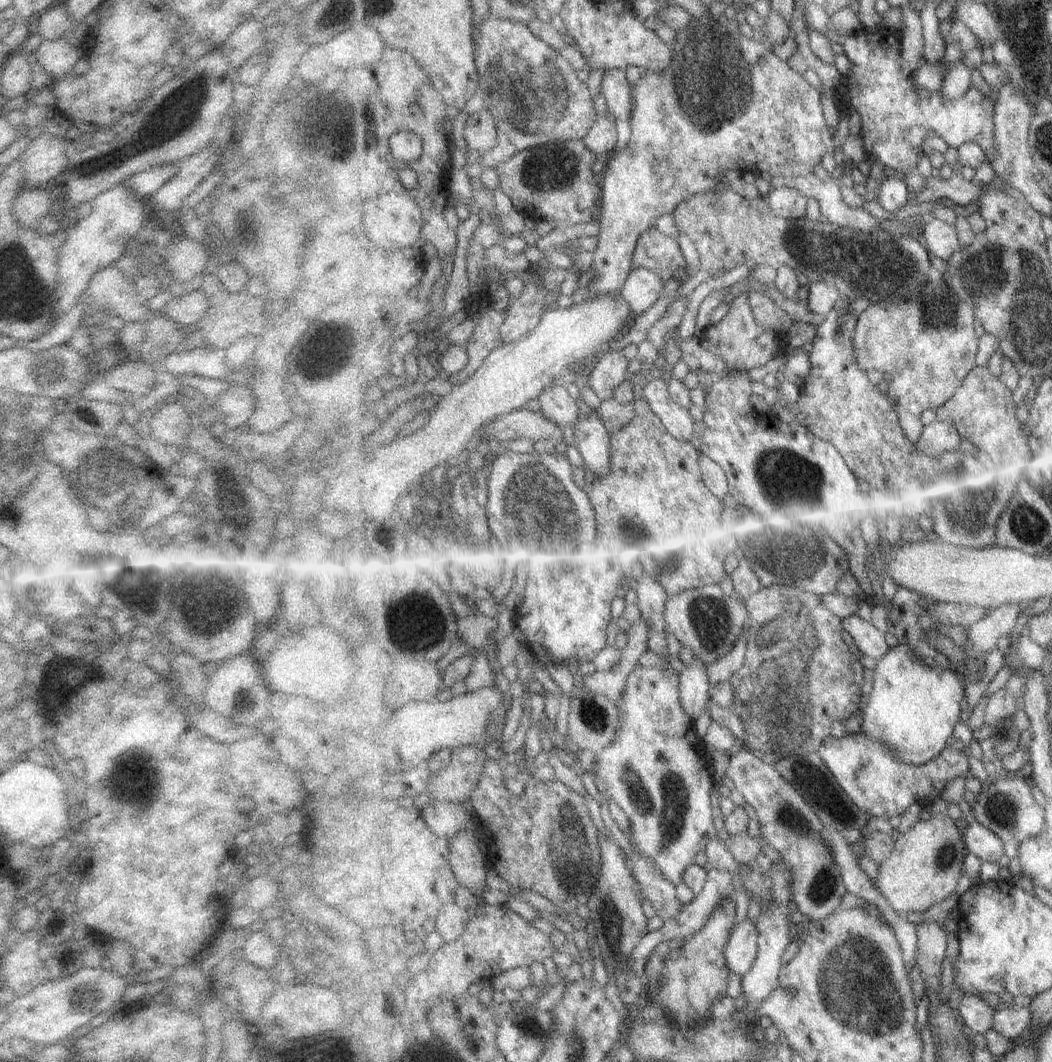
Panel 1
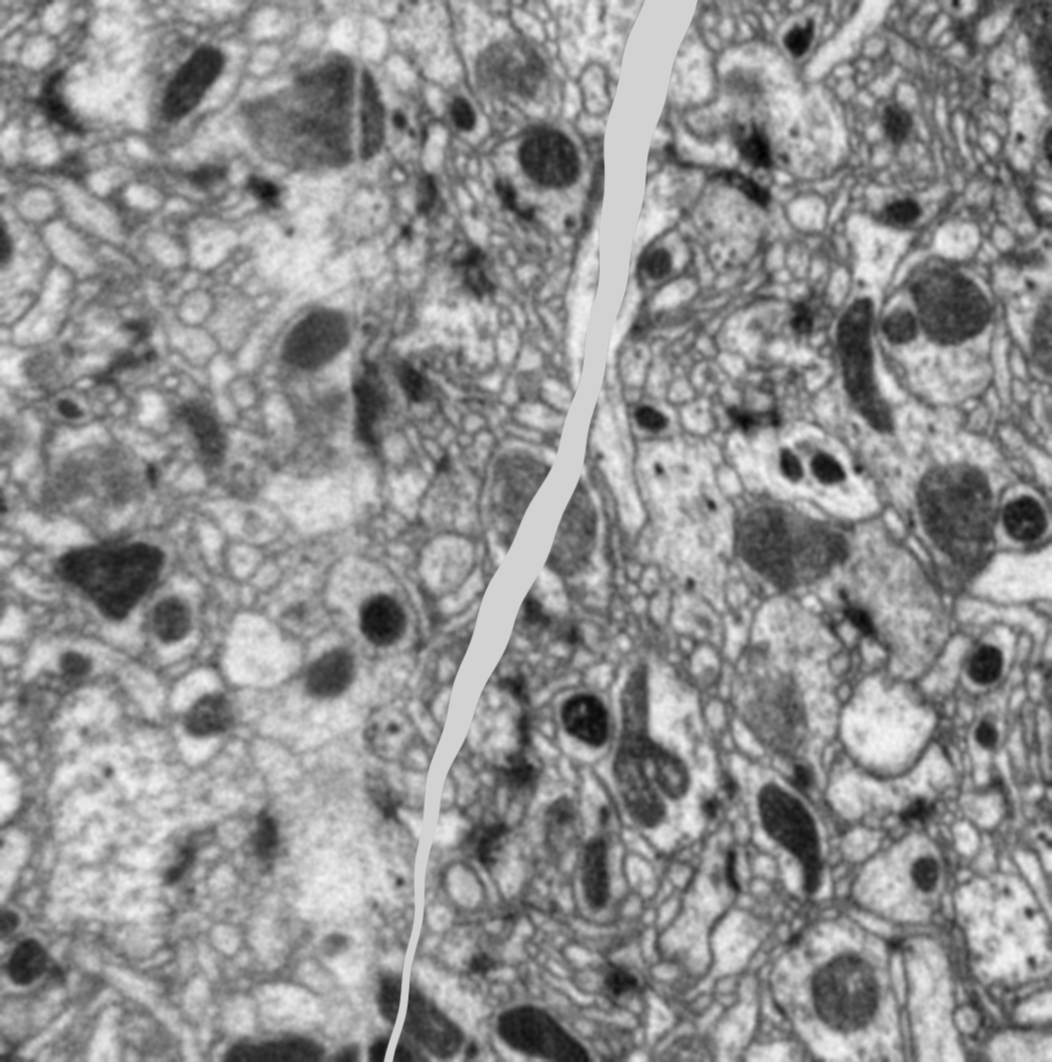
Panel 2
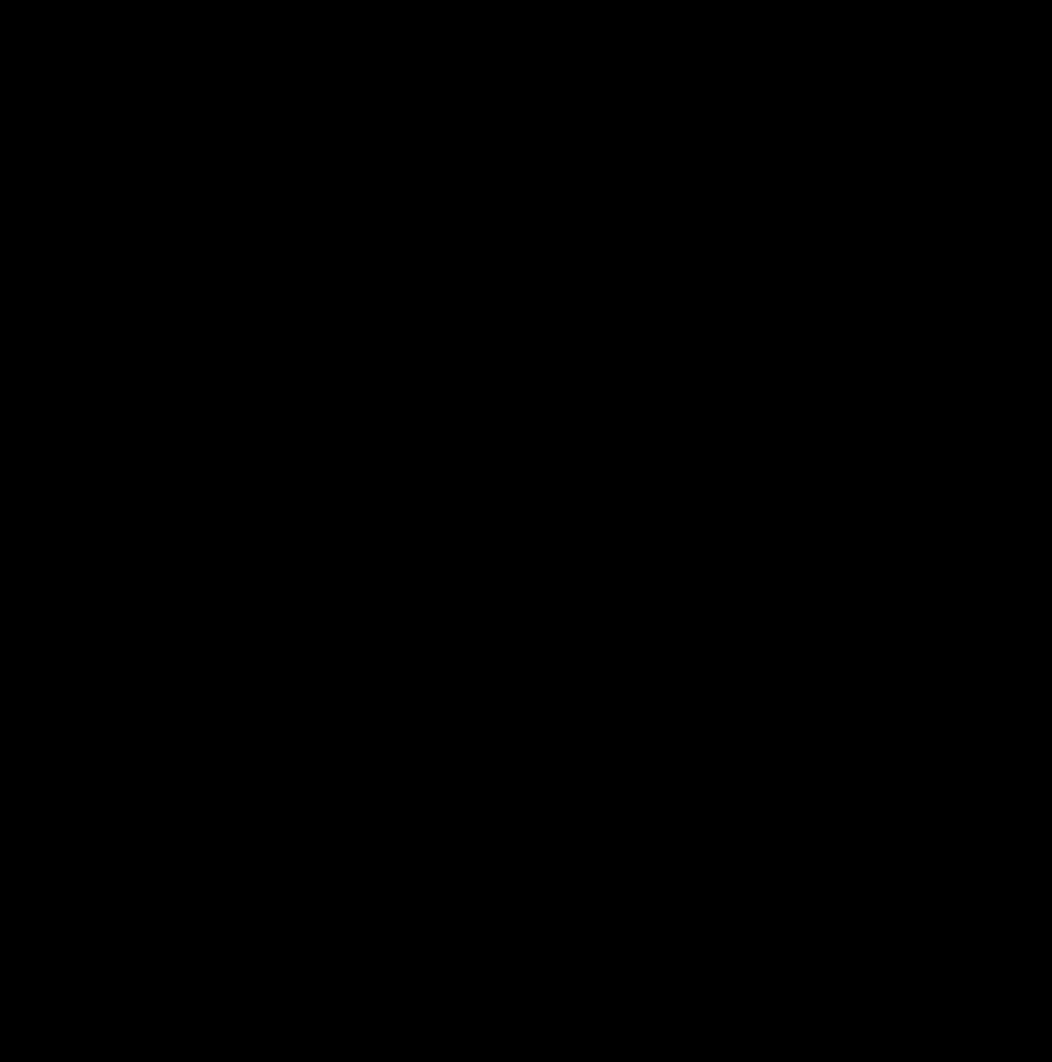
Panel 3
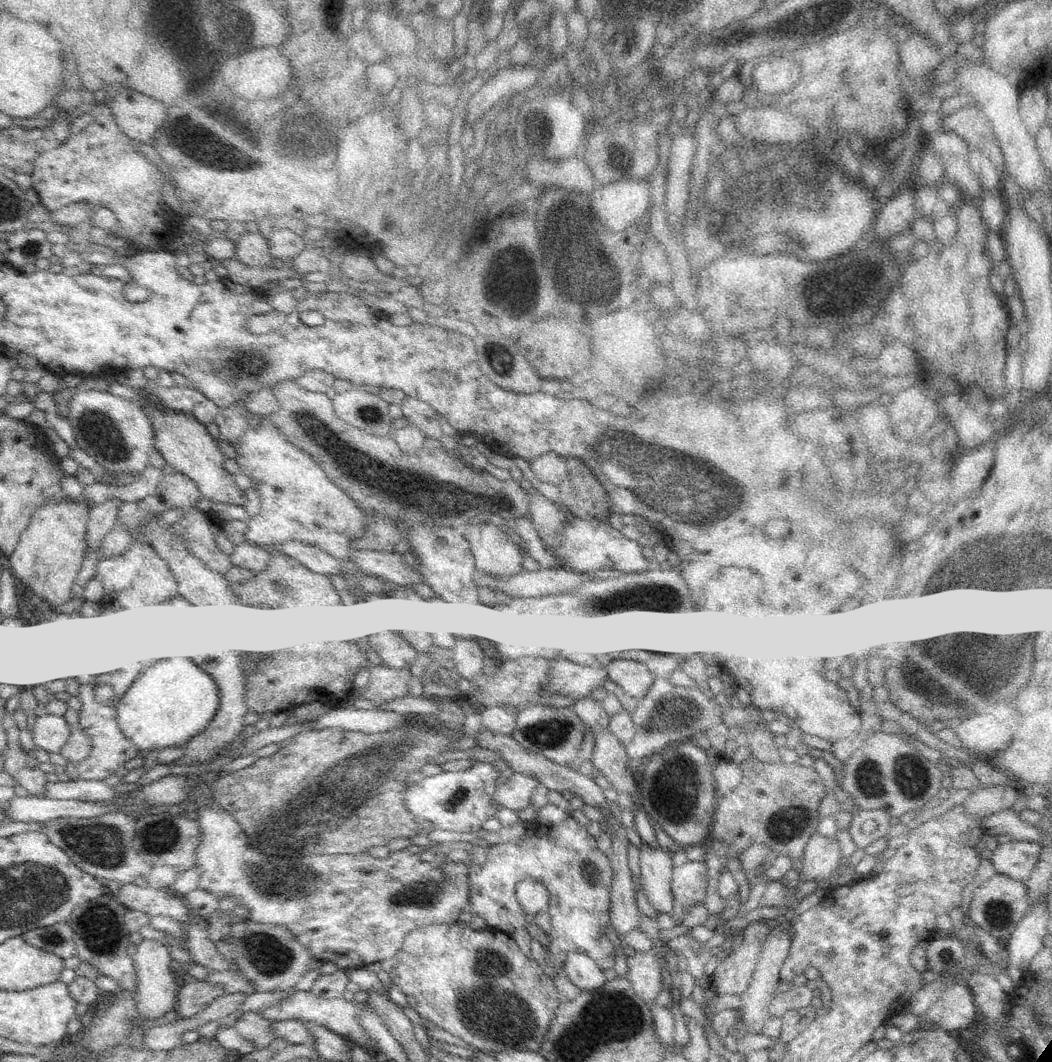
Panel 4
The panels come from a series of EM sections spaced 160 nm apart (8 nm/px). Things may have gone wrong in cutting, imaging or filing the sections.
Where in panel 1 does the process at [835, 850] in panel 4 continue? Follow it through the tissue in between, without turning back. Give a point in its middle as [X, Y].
[619, 96]

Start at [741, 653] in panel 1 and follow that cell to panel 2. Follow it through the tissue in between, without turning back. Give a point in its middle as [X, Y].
[738, 625]

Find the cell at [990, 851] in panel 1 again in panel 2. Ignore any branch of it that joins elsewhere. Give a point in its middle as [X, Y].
[967, 840]

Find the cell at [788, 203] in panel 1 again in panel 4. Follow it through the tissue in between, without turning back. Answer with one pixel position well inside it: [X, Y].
[643, 977]

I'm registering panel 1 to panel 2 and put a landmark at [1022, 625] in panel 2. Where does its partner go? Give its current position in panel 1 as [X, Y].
[1030, 623]

